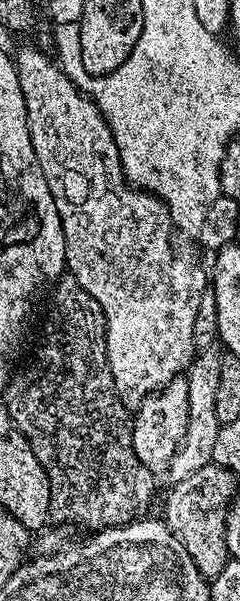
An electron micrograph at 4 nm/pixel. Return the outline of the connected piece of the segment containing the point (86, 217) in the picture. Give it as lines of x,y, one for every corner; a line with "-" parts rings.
38,50
16,54
32,148
36,148
44,180
48,180
48,192
56,200
66,245
66,270
100,304
106,317
106,355
116,392
127,407
137,408
194,361
192,328
202,293
208,289
208,274
198,263
199,247
174,225
168,207
154,194
127,182
112,132
93,98
83,94
62,69
50,62

